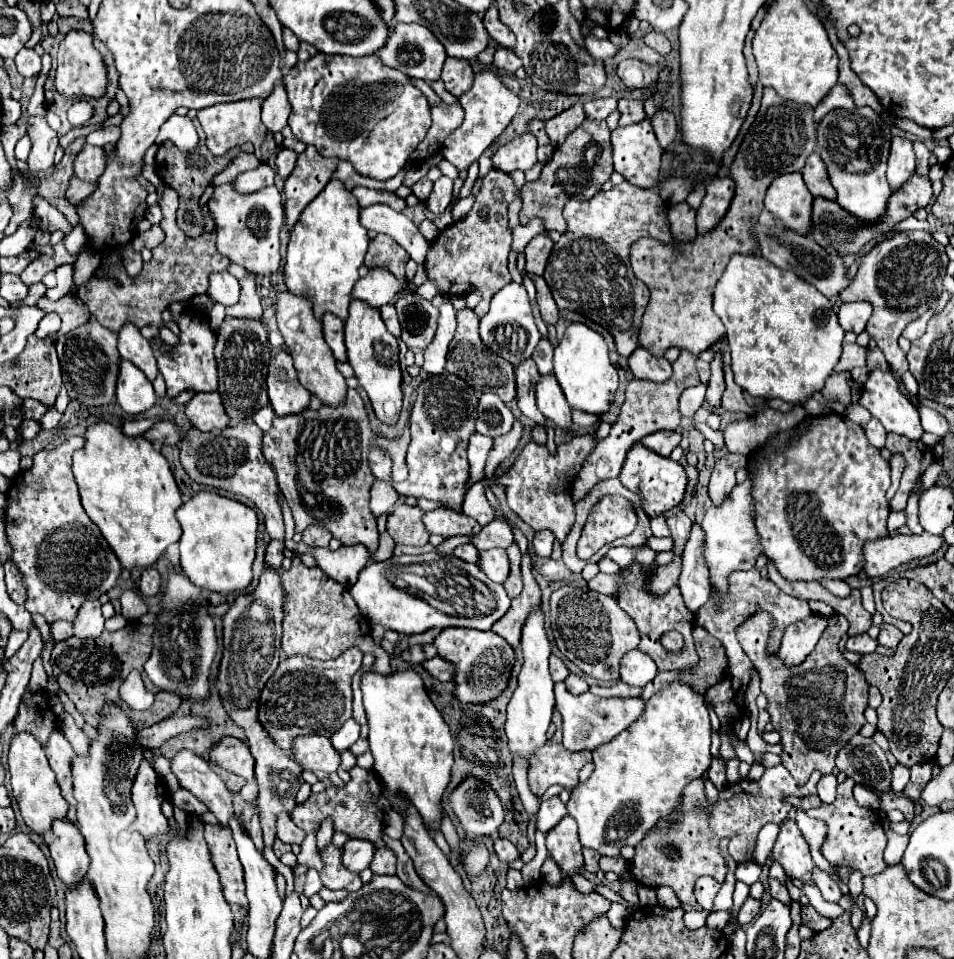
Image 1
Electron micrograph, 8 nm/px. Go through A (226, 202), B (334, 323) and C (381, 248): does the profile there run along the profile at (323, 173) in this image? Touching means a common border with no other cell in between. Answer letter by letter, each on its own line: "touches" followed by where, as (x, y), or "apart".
A: touches (283, 207)
B: touches (311, 201)
C: apart

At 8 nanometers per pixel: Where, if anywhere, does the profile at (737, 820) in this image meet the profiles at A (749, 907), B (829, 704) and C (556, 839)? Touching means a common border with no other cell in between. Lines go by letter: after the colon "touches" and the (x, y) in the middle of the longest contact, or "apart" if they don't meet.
A: apart
B: touches (795, 779)
C: apart

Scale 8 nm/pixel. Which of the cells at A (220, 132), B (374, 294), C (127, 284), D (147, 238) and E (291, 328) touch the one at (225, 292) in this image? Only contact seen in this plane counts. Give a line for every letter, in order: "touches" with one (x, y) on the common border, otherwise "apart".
A: apart
B: apart
C: touches (209, 276)
D: apart
E: apart

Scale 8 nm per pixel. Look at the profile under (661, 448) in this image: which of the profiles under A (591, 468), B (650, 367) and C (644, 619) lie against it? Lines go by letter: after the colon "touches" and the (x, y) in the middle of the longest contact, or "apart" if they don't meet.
A: touches (657, 431)
B: apart
C: apart

